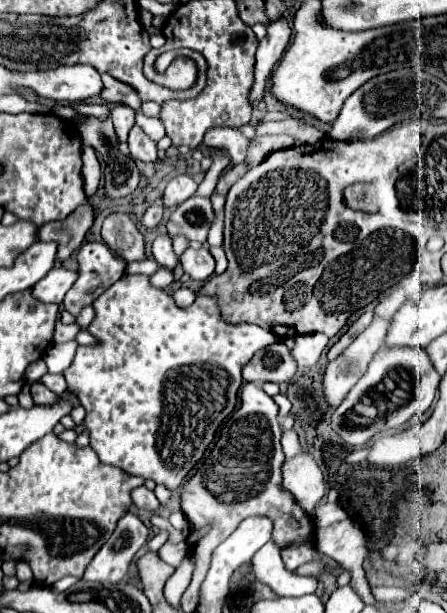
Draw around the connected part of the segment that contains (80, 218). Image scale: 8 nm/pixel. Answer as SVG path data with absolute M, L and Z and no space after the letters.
M79 206L79 210L73 210L67 218L47 222L39 228L39 238L43 242L59 242L59 260L67 260L73 250L77 250L95 222L95 208L93 206Z

